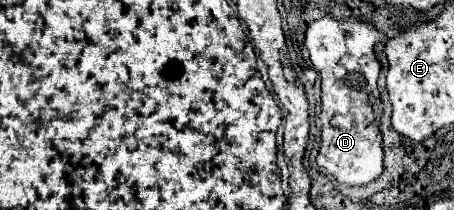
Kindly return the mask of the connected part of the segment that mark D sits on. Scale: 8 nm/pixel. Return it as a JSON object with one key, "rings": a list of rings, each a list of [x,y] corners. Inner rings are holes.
{"rings":[[[323,16],[309,24],[305,32],[305,48],[311,54],[311,62],[321,74],[321,148],[317,154],[317,166],[331,174],[337,182],[345,186],[365,186],[373,180],[377,180],[383,174],[383,148],[381,148],[381,132],[377,122],[377,112],[371,104],[371,94],[379,96],[377,92],[377,76],[381,72],[381,64],[375,56],[373,46],[387,38],[387,42],[394,36],[385,36],[383,30],[375,28],[373,22],[363,18],[343,18],[335,20],[333,16]]]}

